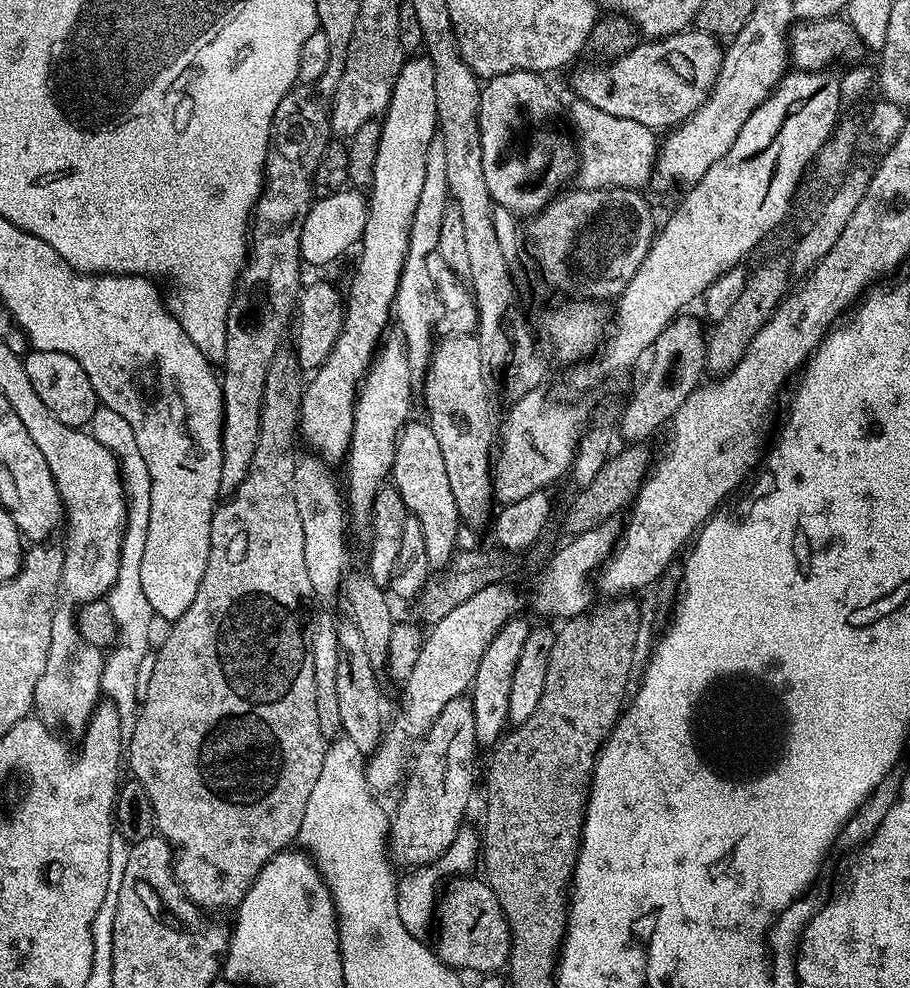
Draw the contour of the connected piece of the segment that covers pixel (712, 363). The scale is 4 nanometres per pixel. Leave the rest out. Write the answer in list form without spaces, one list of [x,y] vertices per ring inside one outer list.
[[[776,258],[768,260],[756,267],[745,277],[740,297],[730,306],[729,313],[724,318],[715,321],[713,332],[709,333],[706,345],[706,369],[712,376],[721,376],[730,373],[749,349],[750,342],[755,334],[765,325],[772,316],[772,312],[787,293],[788,280],[790,281],[789,263]]]

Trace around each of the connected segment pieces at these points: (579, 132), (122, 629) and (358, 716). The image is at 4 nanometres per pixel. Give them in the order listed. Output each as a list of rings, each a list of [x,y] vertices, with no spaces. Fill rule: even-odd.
[[[573,99],[568,116],[576,131],[574,148],[578,153],[578,163],[574,168],[575,187],[580,190],[595,188],[643,189],[648,179],[653,179],[658,155],[658,136],[642,122],[630,122],[630,118],[614,118],[606,110],[590,106],[590,102]],[[657,136],[657,140],[656,140]]]
[[[99,406],[94,410],[90,431],[92,437],[102,442],[102,446],[106,446],[106,450],[114,453],[120,461],[120,476],[124,479],[124,497],[128,499],[128,521],[124,524],[118,578],[106,597],[110,614],[114,614],[116,623],[116,643],[104,657],[100,683],[101,693],[116,707],[121,721],[128,722],[138,711],[138,693],[142,688],[142,673],[150,656],[148,639],[152,636],[152,620],[154,621],[150,602],[146,602],[146,594],[142,594],[142,554],[146,551],[146,530],[150,526],[150,474],[146,458],[142,458],[142,450],[138,450],[134,430],[130,430],[130,422],[126,422],[122,414]]]
[[[355,623],[340,624],[337,627],[339,634],[339,658],[337,671],[338,712],[341,715],[340,723],[343,735],[357,745],[364,755],[369,756],[379,747],[383,736],[384,717],[382,718],[382,702],[378,686],[377,669],[370,662],[370,656],[363,645],[362,636]]]

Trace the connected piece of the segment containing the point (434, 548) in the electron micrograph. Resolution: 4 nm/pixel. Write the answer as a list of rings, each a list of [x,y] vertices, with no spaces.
[[[408,422],[400,430],[390,480],[401,495],[408,515],[418,518],[422,526],[429,569],[443,570],[458,551],[456,539],[460,536],[462,521],[458,502],[454,502],[454,494],[450,491],[450,477],[446,475],[446,466],[442,463],[442,450],[427,422]]]

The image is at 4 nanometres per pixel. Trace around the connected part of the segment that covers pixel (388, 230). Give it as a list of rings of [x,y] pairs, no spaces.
[[[417,54],[411,58],[405,59],[402,70],[398,74],[398,78],[394,82],[394,88],[390,94],[390,102],[387,108],[382,113],[381,128],[381,141],[378,144],[377,158],[374,162],[373,170],[373,182],[370,187],[370,193],[367,197],[367,210],[368,217],[365,222],[365,230],[363,234],[362,243],[359,245],[358,251],[360,250],[360,261],[356,264],[356,273],[352,276],[352,281],[348,284],[348,292],[346,288],[346,303],[344,305],[344,325],[342,330],[338,334],[338,342],[334,342],[334,350],[326,358],[326,362],[321,368],[315,369],[311,373],[312,381],[307,381],[304,384],[304,397],[302,398],[302,406],[300,407],[300,423],[298,425],[299,435],[309,444],[311,451],[315,455],[319,456],[321,460],[325,462],[331,462],[331,460],[343,461],[348,455],[348,447],[351,442],[351,430],[354,428],[354,412],[356,404],[356,395],[360,389],[361,381],[368,372],[368,368],[372,364],[372,359],[377,353],[377,349],[381,345],[382,337],[385,335],[386,330],[384,327],[390,324],[390,317],[393,315],[396,291],[398,290],[398,282],[403,274],[403,266],[407,258],[407,250],[410,246],[410,234],[411,234],[411,223],[414,222],[414,212],[417,209],[419,194],[422,191],[422,182],[425,181],[426,177],[426,158],[427,150],[430,147],[432,139],[438,135],[438,121],[436,118],[436,99],[434,98],[434,66],[431,60],[428,59],[427,55]]]

